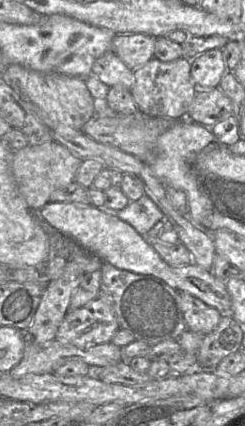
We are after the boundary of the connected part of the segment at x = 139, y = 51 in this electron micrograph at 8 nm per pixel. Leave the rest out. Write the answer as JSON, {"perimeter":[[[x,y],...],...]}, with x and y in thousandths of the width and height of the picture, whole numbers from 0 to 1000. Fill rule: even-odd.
{"perimeter":[[[473,80],[457,94],[457,122],[535,164],[629,136],[633,89],[588,80]]]}

